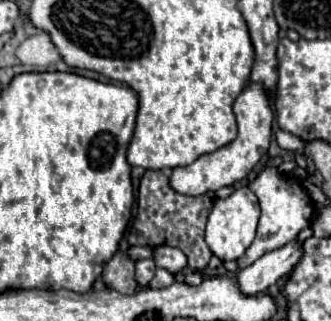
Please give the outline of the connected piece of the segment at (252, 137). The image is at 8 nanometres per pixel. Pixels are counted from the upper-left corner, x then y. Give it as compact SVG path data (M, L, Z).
M250 82L242 90L242 94L234 100L234 116L238 122L238 136L230 144L218 148L216 152L200 156L198 160L194 160L188 166L180 166L180 168L172 170L170 186L176 192L198 196L198 194L204 194L208 190L214 192L222 186L230 186L234 182L240 182L248 176L248 172L266 154L266 150L270 146L270 138L272 138L272 120L274 120L268 90L258 82Z

